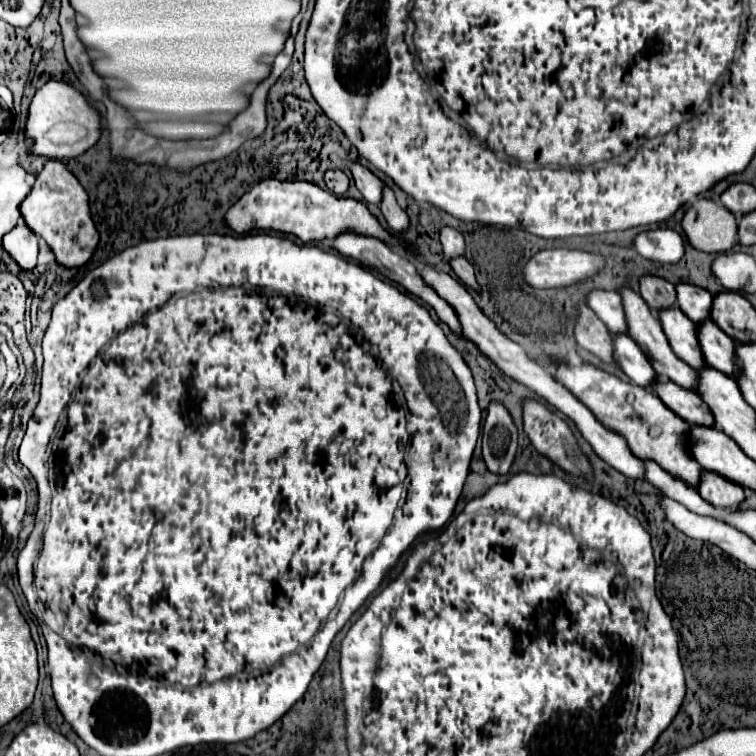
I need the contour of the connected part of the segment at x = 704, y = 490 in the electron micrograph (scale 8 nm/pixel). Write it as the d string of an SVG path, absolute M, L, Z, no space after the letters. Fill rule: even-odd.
M704 470L704 476L700 476L700 496L704 500L720 506L720 508L738 508L740 502L744 500L744 490L740 484L732 484L732 480L724 480L716 472Z

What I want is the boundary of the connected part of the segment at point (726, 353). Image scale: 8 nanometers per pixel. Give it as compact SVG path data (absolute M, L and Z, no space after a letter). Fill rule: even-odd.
M708 320L708 324L698 324L696 336L704 362L728 376L736 376L738 366L732 338L728 338L712 320Z

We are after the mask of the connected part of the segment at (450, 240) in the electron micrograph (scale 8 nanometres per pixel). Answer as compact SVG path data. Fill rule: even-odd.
M442 226L440 228L440 242L442 242L442 248L444 248L446 260L450 260L452 256L464 254L464 238L458 230L454 230L450 226Z

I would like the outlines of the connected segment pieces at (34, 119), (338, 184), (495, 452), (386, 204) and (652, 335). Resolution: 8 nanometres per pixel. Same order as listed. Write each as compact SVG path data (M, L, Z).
M46 82L32 98L26 122L26 136L34 140L34 146L30 148L32 154L52 160L76 158L96 144L100 136L100 116L72 86L64 82Z
M326 170L324 182L326 182L328 190L336 196L342 196L348 190L348 176L342 170Z
M496 400L488 406L482 428L482 454L490 472L506 474L512 466L518 446L518 430L510 412Z
M384 184L384 188L382 188L380 210L382 210L382 214L384 214L386 222L388 222L388 226L390 226L396 234L400 234L402 230L408 228L408 216L406 216L404 210L396 204L396 198L394 198L392 188L388 188L386 184Z
M618 288L620 290L620 298L622 298L622 304L624 304L624 316L626 316L626 324L628 324L628 336L632 340L636 340L636 344L640 344L640 348L644 350L644 354L648 356L652 368L656 370L656 374L660 378L666 378L666 380L672 380L676 384L680 384L682 388L690 388L694 390L696 388L696 372L684 364L670 348L664 332L662 332L662 326L660 322L656 320L654 312L648 308L648 304L644 304L642 296L638 292L634 292L632 288Z

